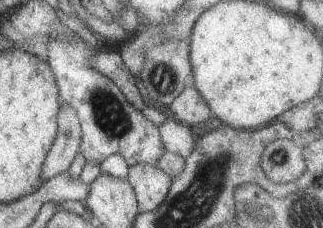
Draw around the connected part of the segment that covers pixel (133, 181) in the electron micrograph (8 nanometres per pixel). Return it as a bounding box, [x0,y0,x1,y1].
[128,164,172,212]

